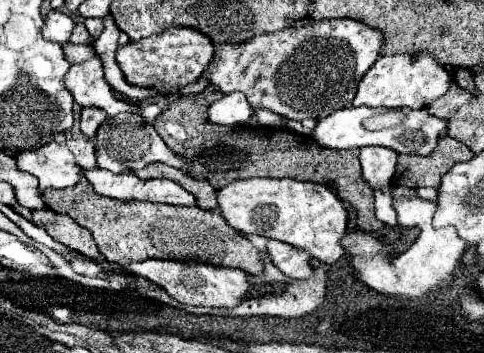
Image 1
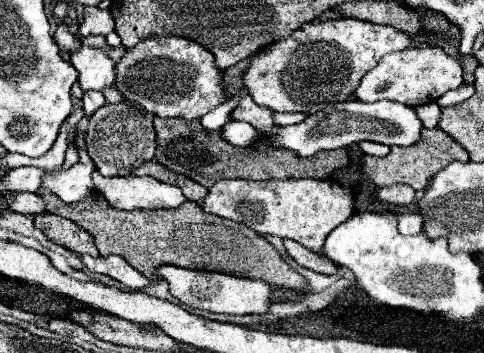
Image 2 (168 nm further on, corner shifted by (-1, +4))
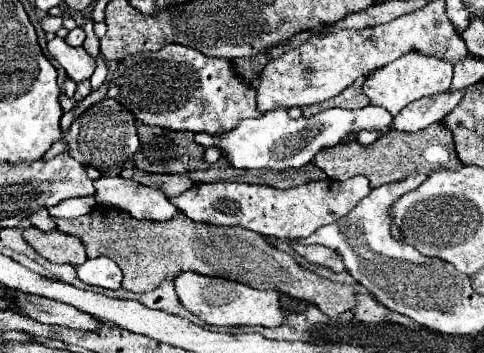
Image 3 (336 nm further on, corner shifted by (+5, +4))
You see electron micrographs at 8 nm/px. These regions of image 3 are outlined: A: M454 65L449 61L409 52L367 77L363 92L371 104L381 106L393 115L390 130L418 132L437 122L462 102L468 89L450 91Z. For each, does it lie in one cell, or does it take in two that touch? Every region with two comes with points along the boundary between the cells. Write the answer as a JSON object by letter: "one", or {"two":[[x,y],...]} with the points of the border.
{"A":{"two":[[449,91],[432,93],[413,100],[393,116]]}}

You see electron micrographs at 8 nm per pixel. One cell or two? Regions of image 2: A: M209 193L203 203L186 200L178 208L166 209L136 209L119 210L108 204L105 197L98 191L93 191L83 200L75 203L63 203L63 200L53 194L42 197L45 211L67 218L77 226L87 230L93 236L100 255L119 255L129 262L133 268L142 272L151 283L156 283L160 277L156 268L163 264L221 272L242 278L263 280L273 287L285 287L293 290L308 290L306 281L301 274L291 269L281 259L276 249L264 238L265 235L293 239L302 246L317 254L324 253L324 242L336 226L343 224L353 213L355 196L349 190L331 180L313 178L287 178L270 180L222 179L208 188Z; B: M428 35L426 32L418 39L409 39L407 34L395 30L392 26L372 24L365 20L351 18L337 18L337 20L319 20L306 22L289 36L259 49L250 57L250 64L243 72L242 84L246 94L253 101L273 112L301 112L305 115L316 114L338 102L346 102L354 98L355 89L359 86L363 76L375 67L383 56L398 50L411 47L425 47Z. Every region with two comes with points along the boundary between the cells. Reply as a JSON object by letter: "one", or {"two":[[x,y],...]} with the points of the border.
{"A":{"two":[[200,204],[205,212],[215,213],[222,217],[239,221],[263,236]]},"B":"one"}

